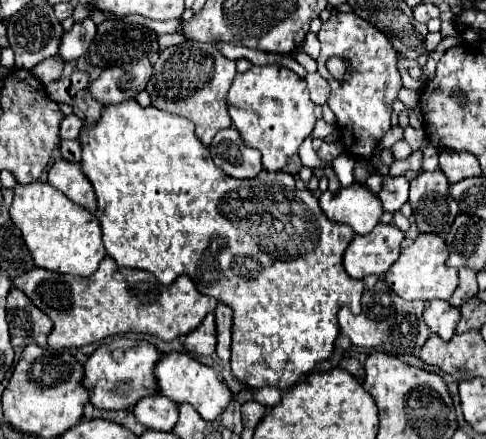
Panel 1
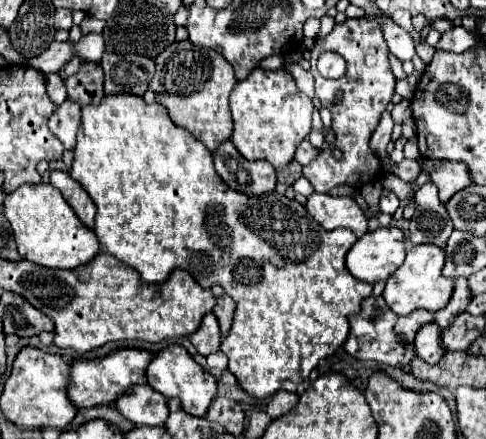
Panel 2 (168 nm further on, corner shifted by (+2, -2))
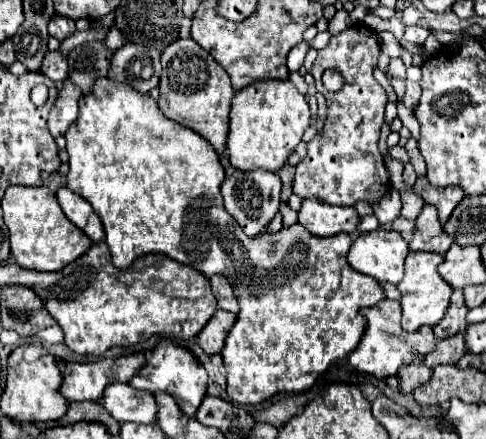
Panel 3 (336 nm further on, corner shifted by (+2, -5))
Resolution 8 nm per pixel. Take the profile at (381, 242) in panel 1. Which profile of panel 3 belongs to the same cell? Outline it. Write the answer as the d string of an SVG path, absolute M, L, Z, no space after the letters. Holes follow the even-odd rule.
M379 228L359 234L347 260L353 270L371 276L377 282L397 284L403 278L403 262L407 254L407 242L399 232Z

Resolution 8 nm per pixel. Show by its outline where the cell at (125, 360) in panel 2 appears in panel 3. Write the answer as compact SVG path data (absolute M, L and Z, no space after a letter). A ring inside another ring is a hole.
M127 354L115 360L99 360L85 364L65 364L63 388L59 390L67 402L99 402L107 384L129 382L143 368L143 354Z

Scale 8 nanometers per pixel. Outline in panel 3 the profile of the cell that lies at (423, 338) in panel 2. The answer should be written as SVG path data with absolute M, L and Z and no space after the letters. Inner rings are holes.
M405 364L399 368L401 376L401 392L413 392L417 386L425 384L433 376L433 368L427 368L425 364Z

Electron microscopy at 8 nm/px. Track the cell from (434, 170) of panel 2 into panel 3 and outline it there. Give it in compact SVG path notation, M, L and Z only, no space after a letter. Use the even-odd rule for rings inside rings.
M419 176L419 180L415 182L415 192L427 202L437 206L439 210L439 220L441 224L447 222L447 218L451 216L453 208L463 200L463 190L459 186L447 186L447 188L435 188L431 184L427 184L425 176Z

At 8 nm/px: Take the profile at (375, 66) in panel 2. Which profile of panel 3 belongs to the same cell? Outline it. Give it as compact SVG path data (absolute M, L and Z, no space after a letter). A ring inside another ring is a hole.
M353 24L349 30L331 36L331 42L317 52L317 60L309 72L315 78L317 92L327 98L329 114L323 134L311 140L305 160L297 164L293 192L301 198L313 196L327 204L353 206L357 200L377 202L389 190L389 170L377 148L387 106L387 92L373 76L379 54L377 32L365 24ZM325 70L335 70L343 76L345 84L341 90L329 92L323 86L321 76Z

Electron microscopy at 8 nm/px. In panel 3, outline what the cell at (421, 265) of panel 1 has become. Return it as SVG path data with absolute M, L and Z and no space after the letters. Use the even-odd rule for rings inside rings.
M409 252L407 260L405 260L405 276L397 284L397 288L401 292L401 310L403 310L401 324L407 332L415 332L423 324L433 326L447 312L453 288L437 272L437 266L441 262L443 262L443 256L435 254L435 252Z

